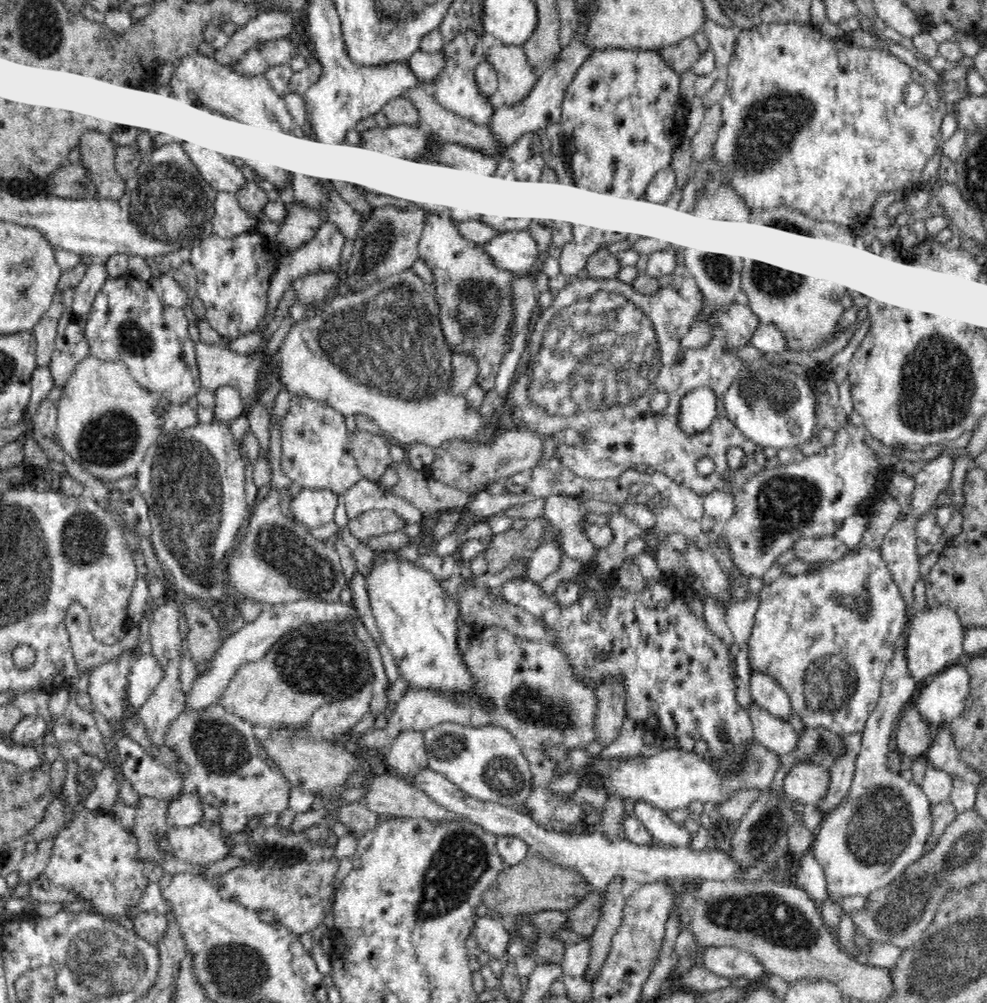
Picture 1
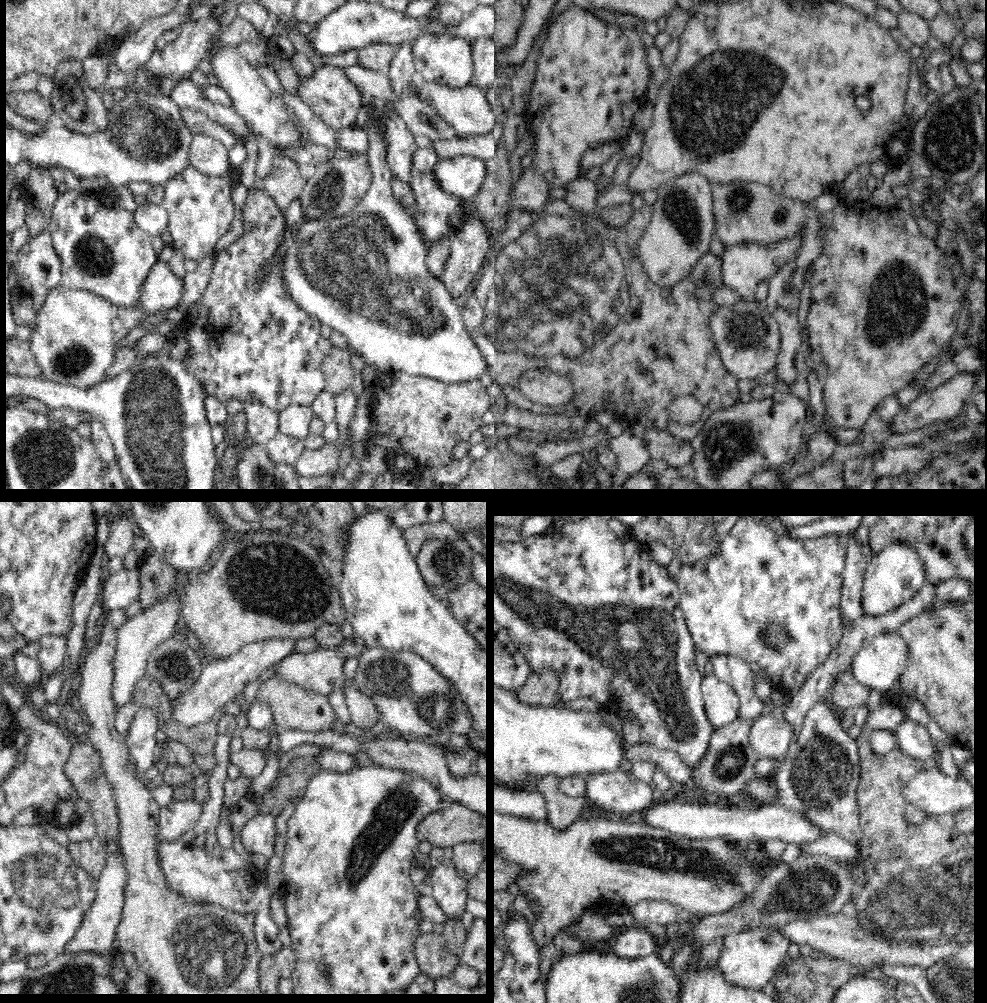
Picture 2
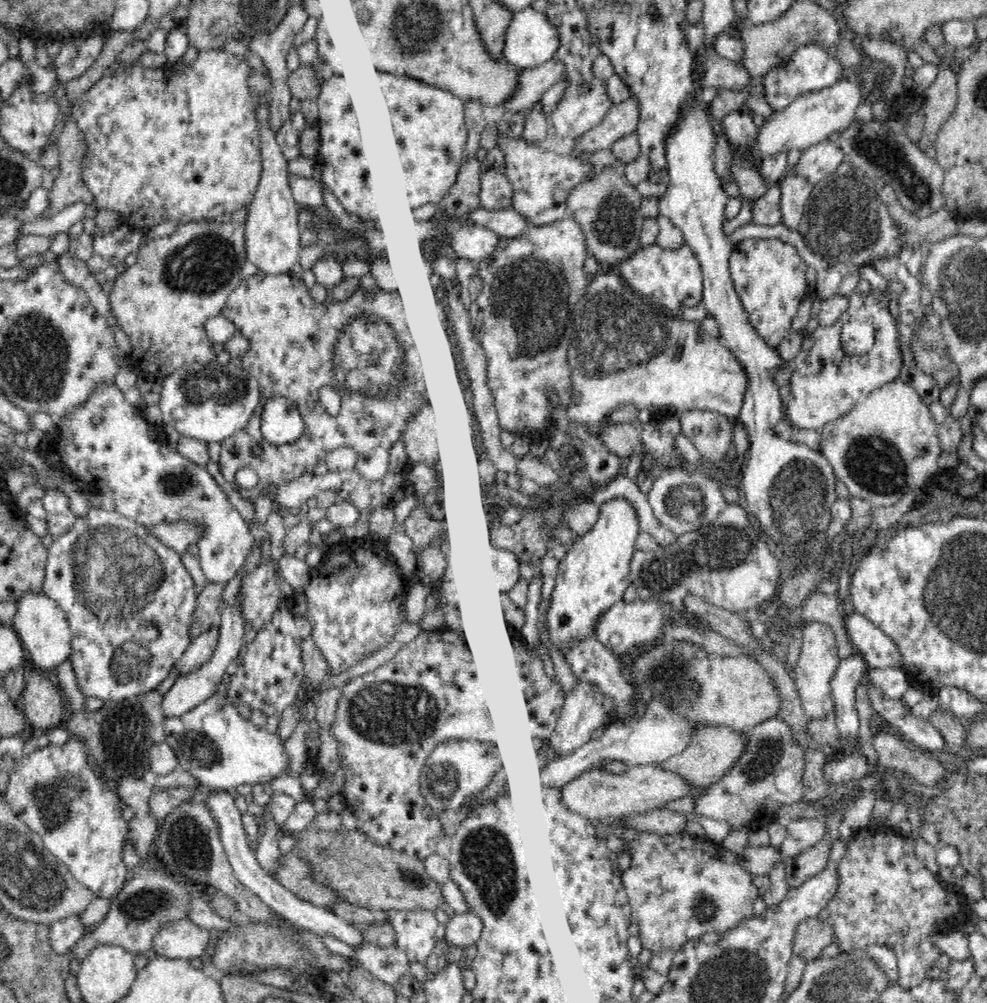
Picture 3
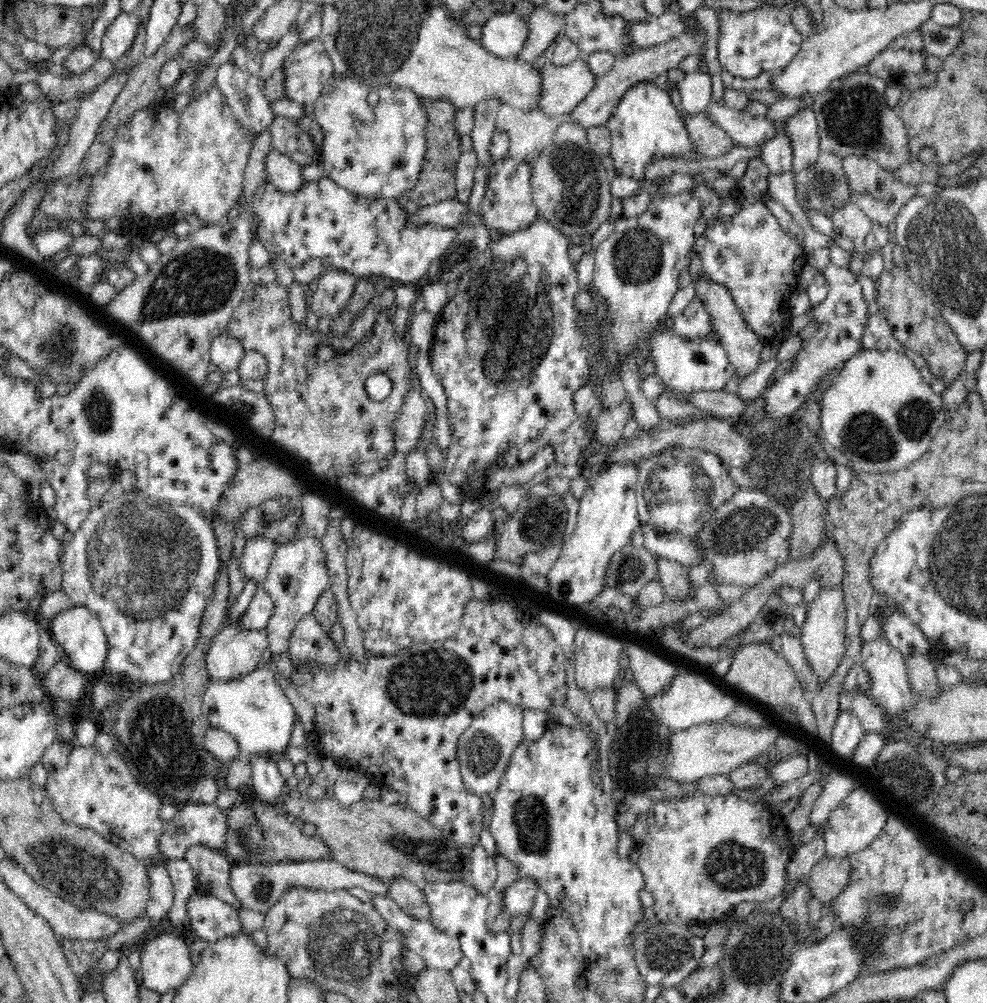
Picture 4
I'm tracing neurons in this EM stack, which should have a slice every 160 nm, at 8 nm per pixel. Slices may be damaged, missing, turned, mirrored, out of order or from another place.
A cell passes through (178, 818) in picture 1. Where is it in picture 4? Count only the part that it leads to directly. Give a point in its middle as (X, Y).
(836, 786)

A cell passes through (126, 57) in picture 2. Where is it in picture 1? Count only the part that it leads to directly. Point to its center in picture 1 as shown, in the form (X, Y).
(270, 26)

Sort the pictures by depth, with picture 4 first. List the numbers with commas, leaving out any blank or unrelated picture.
4, 3, 1, 2

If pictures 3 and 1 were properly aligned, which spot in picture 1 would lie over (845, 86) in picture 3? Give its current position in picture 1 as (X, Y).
(179, 42)

